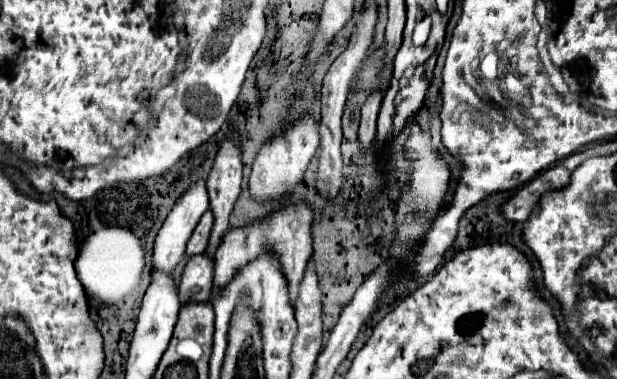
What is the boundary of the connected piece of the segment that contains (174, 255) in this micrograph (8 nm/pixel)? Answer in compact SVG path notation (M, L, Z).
M199 180L179 198L179 202L173 206L167 220L163 222L163 226L157 234L157 240L155 240L155 248L153 248L153 268L151 268L151 272L173 274L175 266L179 264L179 260L185 254L185 244L189 240L189 234L193 234L193 226L197 226L201 214L207 212L207 208L209 208L209 194L207 194L205 182Z

